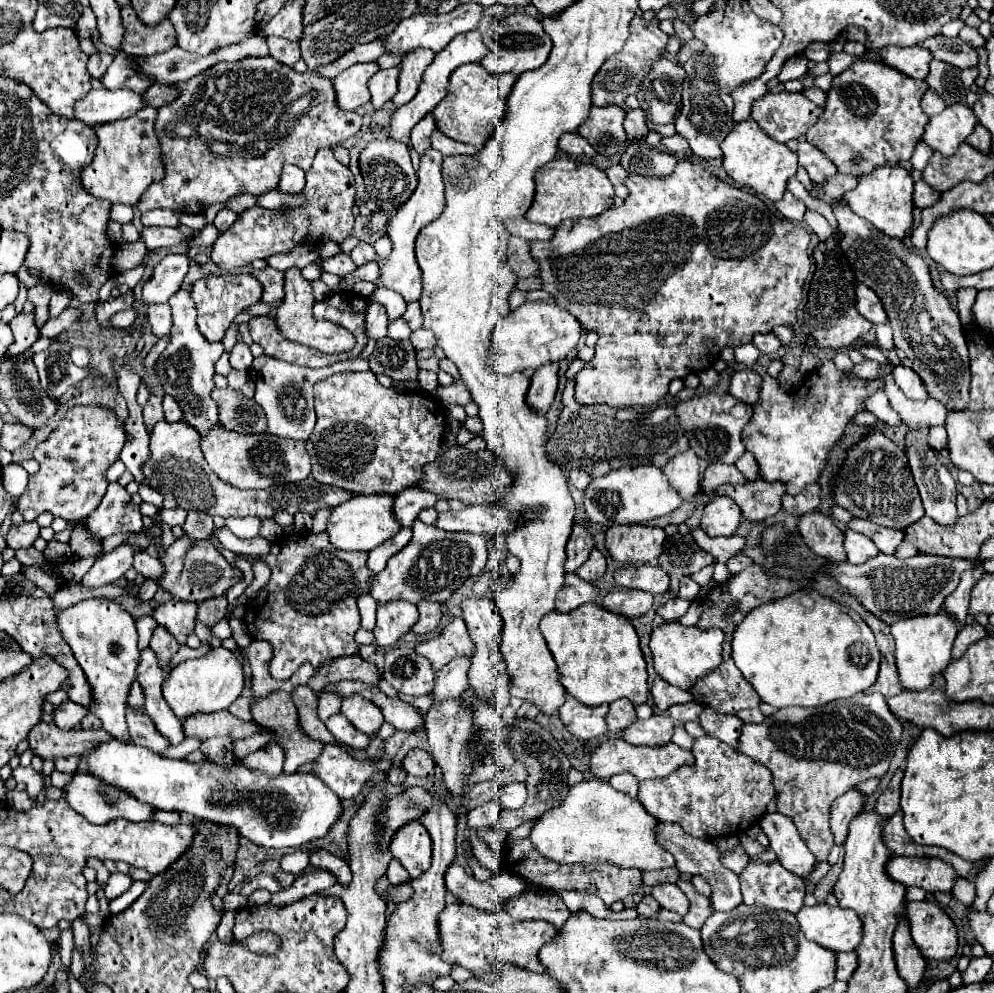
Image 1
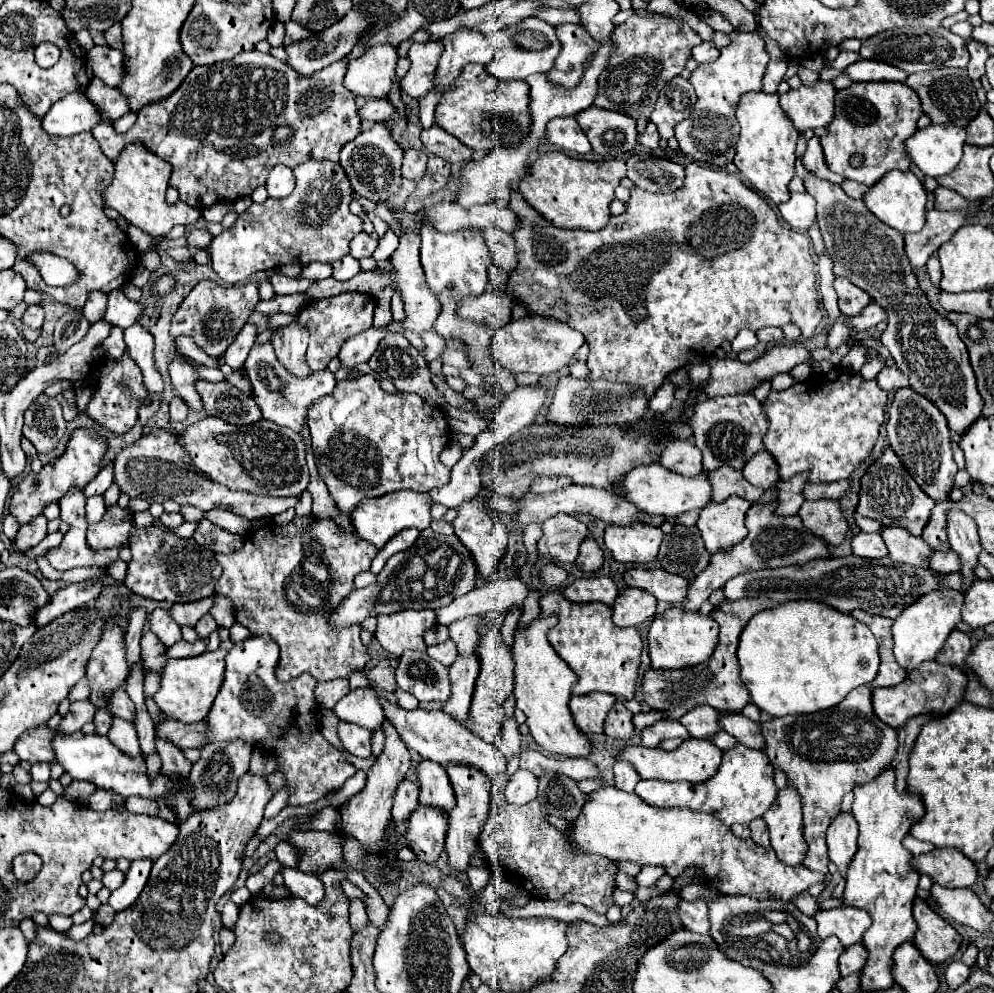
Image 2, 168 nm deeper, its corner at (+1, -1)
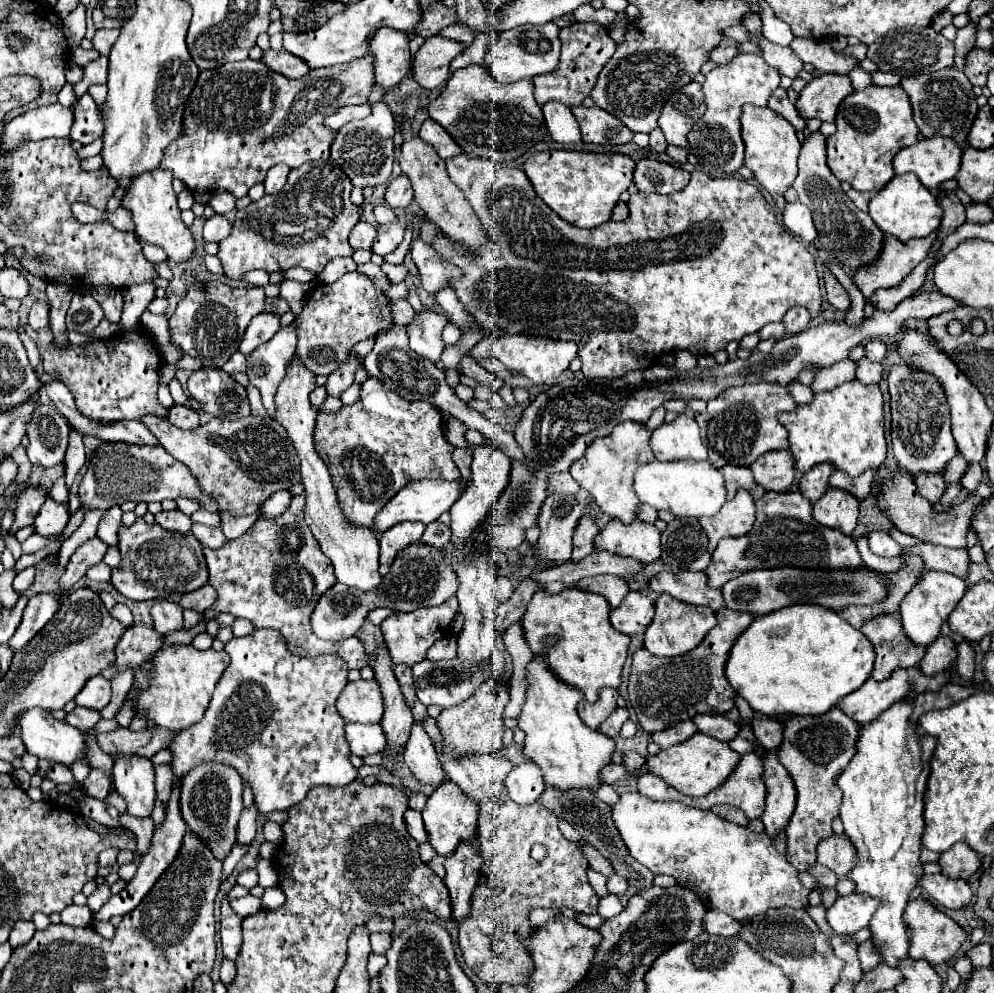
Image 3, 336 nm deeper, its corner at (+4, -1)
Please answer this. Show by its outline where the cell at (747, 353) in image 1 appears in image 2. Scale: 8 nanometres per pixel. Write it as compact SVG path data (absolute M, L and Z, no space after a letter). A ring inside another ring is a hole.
M741 330L741 332L735 336L735 340L731 342L731 346L733 346L733 352L741 352L741 350L753 348L757 342L759 342L759 340L757 340L757 336L755 336L753 330Z

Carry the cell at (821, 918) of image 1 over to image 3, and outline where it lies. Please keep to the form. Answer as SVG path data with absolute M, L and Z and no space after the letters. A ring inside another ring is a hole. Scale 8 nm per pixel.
M848 894L840 896L832 908L826 910L826 920L836 934L856 934L866 928L878 902L868 894Z

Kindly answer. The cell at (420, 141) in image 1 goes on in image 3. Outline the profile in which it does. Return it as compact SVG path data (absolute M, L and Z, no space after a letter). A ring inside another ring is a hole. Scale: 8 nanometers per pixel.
M404 174L398 176L396 180L392 180L386 188L386 194L384 194L386 204L394 210L404 210L412 202L412 198L414 198L414 194L412 194L410 180Z

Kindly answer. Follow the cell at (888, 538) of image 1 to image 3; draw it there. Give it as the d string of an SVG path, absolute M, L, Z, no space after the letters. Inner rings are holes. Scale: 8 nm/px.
M918 544L914 548L908 548L908 552L916 552L918 556L924 556L926 568L940 568L944 572L952 572L958 578L964 578L968 574L970 556L964 548L956 550L934 544Z

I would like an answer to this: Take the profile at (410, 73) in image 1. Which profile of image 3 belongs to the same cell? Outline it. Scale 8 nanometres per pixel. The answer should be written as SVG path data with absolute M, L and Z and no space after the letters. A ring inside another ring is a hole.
M442 36L428 38L414 56L416 82L428 90L442 88L448 80L450 62L464 50L466 46L462 42L442 38Z

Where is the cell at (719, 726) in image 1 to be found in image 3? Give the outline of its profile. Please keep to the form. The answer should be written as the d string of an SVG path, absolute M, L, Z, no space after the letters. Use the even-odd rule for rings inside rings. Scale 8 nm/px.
M756 718L754 720L754 736L762 742L766 750L778 750L782 744L784 724L778 718Z

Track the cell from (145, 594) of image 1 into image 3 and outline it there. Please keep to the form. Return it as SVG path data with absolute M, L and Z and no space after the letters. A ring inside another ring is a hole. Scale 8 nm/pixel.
M120 672L116 678L112 678L112 700L108 706L102 708L102 718L116 718L116 712L122 708L124 696L130 690L132 682L134 682L132 672Z

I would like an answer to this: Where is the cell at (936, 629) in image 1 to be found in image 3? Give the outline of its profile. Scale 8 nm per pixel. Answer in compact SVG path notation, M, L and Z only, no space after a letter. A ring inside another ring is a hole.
M926 570L922 580L916 582L912 592L902 600L902 606L900 606L902 626L908 634L908 638L912 638L912 642L916 646L926 648L928 644L932 644L940 634L942 622L956 608L956 604L964 596L964 592L966 592L966 582L962 578L956 578L954 574L940 572L940 570Z

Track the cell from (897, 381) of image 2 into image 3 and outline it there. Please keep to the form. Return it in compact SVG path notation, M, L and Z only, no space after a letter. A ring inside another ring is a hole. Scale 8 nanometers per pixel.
M860 358L856 362L856 380L862 384L878 384L882 380L882 372L882 364L868 358Z

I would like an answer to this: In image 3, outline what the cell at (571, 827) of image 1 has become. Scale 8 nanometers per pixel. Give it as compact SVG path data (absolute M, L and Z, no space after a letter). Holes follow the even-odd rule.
M628 792L620 796L620 802L612 806L614 824L628 846L630 854L650 868L654 874L674 876L676 882L692 890L706 908L726 912L738 922L748 922L754 916L764 916L774 908L804 908L808 906L810 890L798 880L796 868L786 858L786 834L780 830L774 838L766 832L756 834L748 826L740 826L716 816L712 810L698 810L682 802L656 802L640 792Z

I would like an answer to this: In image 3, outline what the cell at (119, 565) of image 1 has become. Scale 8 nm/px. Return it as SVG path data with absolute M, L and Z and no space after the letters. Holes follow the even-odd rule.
M36 594L28 600L28 606L24 610L20 628L14 632L14 636L8 640L8 646L12 652L20 652L44 626L46 622L58 612L60 602L56 600L56 594Z

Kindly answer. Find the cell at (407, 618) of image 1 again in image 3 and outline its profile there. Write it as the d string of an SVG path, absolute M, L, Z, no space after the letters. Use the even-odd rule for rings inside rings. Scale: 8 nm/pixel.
M452 596L450 600L446 600L440 606L428 606L428 608L418 608L414 612L400 612L400 614L388 616L380 624L380 628L384 634L384 642L390 650L392 662L406 664L406 666L414 666L414 664L422 662L426 658L426 650L436 640L440 640L452 632L452 620L454 620L456 612L458 612L458 600L456 600L456 596Z

